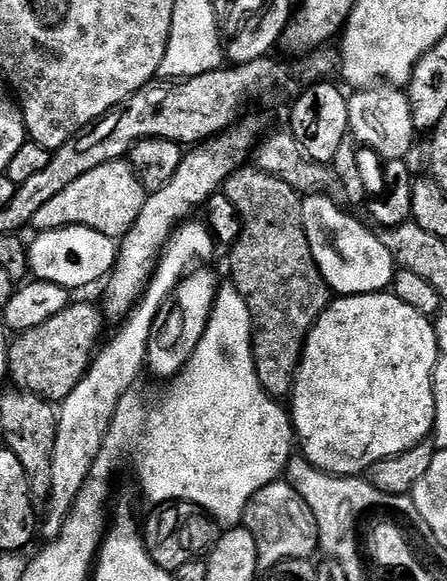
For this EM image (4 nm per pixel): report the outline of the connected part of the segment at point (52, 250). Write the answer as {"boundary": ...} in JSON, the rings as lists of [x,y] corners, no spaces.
{"boundary":[[[68,226],[62,230],[46,230],[36,235],[34,242],[28,243],[29,269],[32,277],[39,282],[54,282],[70,292],[76,292],[80,286],[89,286],[99,279],[101,281],[113,271],[117,262],[118,245],[114,239],[103,236],[86,226]]]}

